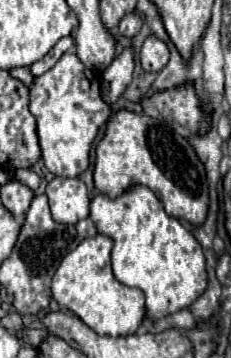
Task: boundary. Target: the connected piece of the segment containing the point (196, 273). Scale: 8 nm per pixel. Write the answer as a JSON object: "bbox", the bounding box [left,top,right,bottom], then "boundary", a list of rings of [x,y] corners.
{"bbox":[90,186,206,320],"boundary":[[[130,186],[120,196],[110,198],[98,194],[90,204],[90,218],[98,228],[98,234],[110,236],[114,240],[112,248],[112,268],[118,282],[126,286],[136,286],[146,294],[146,318],[160,320],[168,314],[174,314],[186,306],[190,306],[204,290],[206,290],[206,260],[202,254],[200,242],[188,232],[178,218],[172,218],[164,212],[162,202],[156,194],[146,186]]]}

